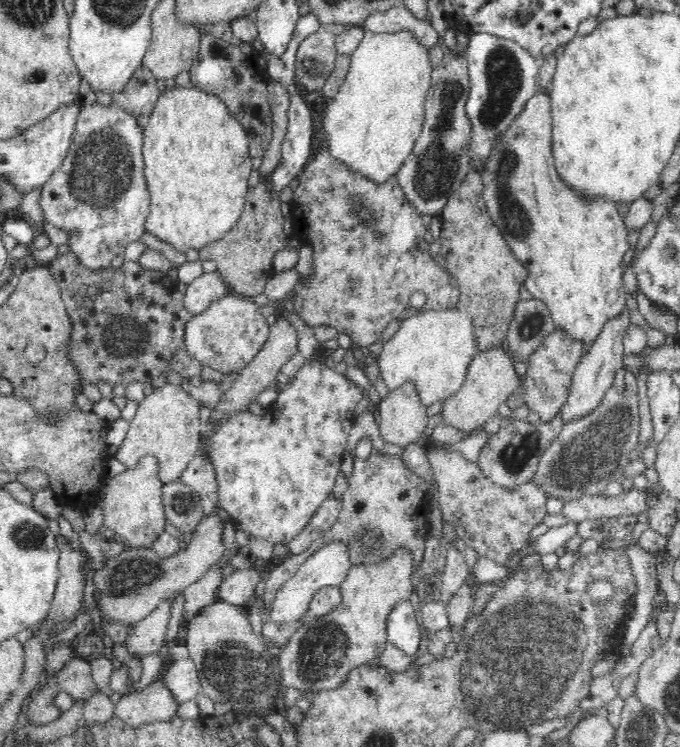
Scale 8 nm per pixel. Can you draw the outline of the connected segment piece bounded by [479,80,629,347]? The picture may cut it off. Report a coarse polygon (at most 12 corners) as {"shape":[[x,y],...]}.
{"shape":[[538,80],[479,171],[555,326],[626,302],[623,218],[557,171]]}

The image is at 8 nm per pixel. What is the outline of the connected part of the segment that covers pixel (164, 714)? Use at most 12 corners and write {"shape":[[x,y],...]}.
{"shape":[[166,683],[121,697],[113,714],[136,726],[176,716]]}

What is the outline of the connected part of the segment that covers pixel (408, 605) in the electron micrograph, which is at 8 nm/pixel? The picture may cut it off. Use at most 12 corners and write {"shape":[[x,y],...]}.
{"shape":[[400,598],[385,622],[387,638],[410,655],[420,652],[413,602]]}

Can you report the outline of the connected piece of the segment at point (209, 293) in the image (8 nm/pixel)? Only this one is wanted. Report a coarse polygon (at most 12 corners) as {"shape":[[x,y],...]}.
{"shape":[[217,270],[187,284],[183,303],[191,314],[222,298],[227,284]]}

